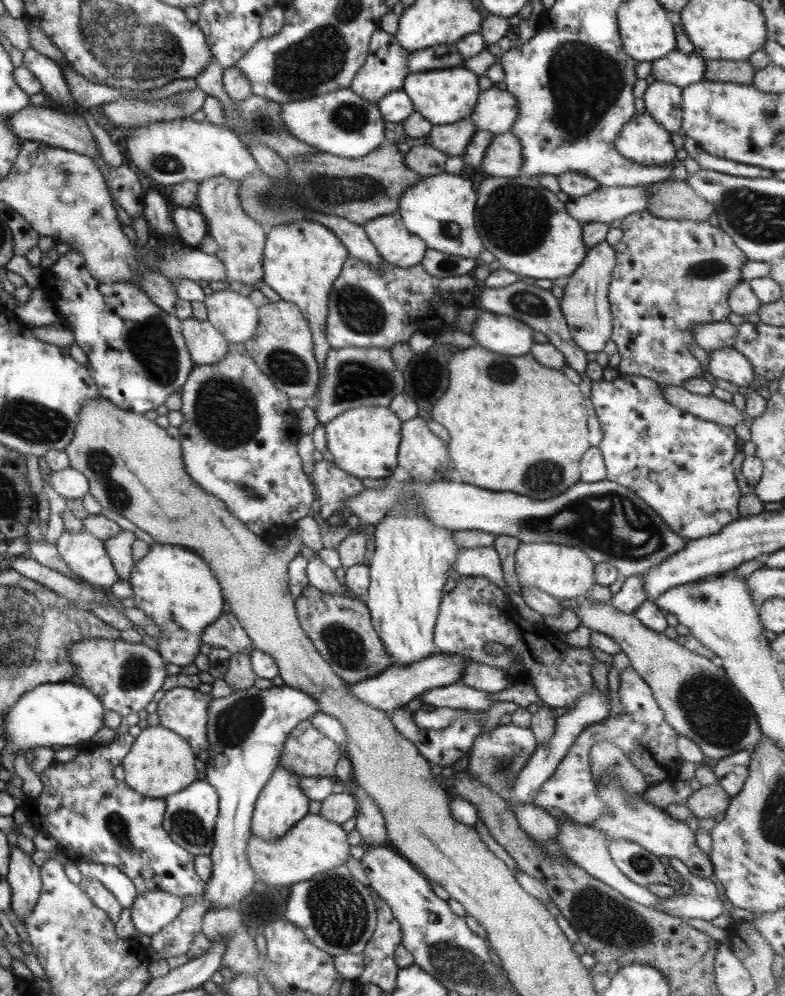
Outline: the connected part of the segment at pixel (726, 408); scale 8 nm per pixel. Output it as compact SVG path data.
M664 386L660 389L663 399L681 412L731 428L734 428L737 423L743 424L743 415L731 403L718 400L712 395L691 394L680 386Z

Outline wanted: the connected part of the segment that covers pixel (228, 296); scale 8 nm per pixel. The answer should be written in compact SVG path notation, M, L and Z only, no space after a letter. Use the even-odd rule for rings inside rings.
M230 289L217 290L203 300L207 321L227 343L243 343L252 338L257 327L258 308Z

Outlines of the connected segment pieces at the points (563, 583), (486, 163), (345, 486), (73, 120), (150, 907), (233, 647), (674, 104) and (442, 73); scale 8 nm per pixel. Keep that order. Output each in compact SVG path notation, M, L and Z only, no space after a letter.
M520 543L515 551L514 571L523 587L535 587L554 599L577 598L595 584L595 563L580 549L553 543Z
M509 132L494 136L484 150L480 169L492 177L511 178L521 172L521 147Z
M321 459L314 461L310 473L311 482L316 490L315 498L319 502L319 513L322 519L327 519L344 500L358 495L365 490L359 479L349 476L340 468L331 465L329 461Z
M29 104L23 107L22 110L12 112L6 118L6 124L9 125L10 131L14 132L14 136L17 136L18 140L39 141L44 145L56 146L88 156L91 160L99 155L99 150L94 143L93 135L87 129L87 125L81 115L61 112L49 104L46 106L33 106Z
M161 891L139 893L130 910L130 919L137 932L152 937L182 911L181 897Z
M222 613L208 627L200 632L200 642L209 644L210 647L219 647L228 650L230 653L249 653L251 643L241 628L239 621L231 613Z
M653 81L643 93L644 112L668 133L681 134L681 88L669 82Z
M465 67L435 69L407 74L403 79L402 89L409 97L415 111L432 125L453 124L466 118L472 111L479 94L478 76Z

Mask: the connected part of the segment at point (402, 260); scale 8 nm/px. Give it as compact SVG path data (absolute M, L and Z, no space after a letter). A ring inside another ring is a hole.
M398 211L377 216L362 225L382 261L398 268L420 264L428 249L417 236L407 232Z

